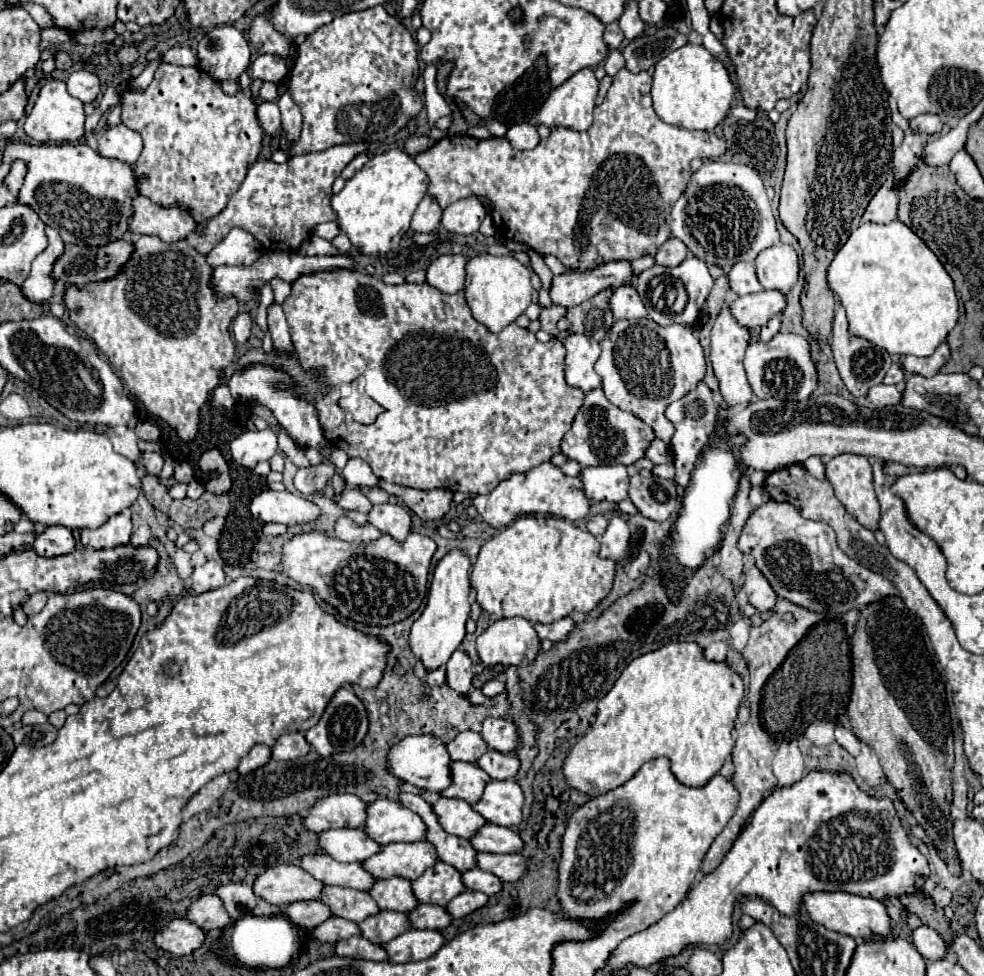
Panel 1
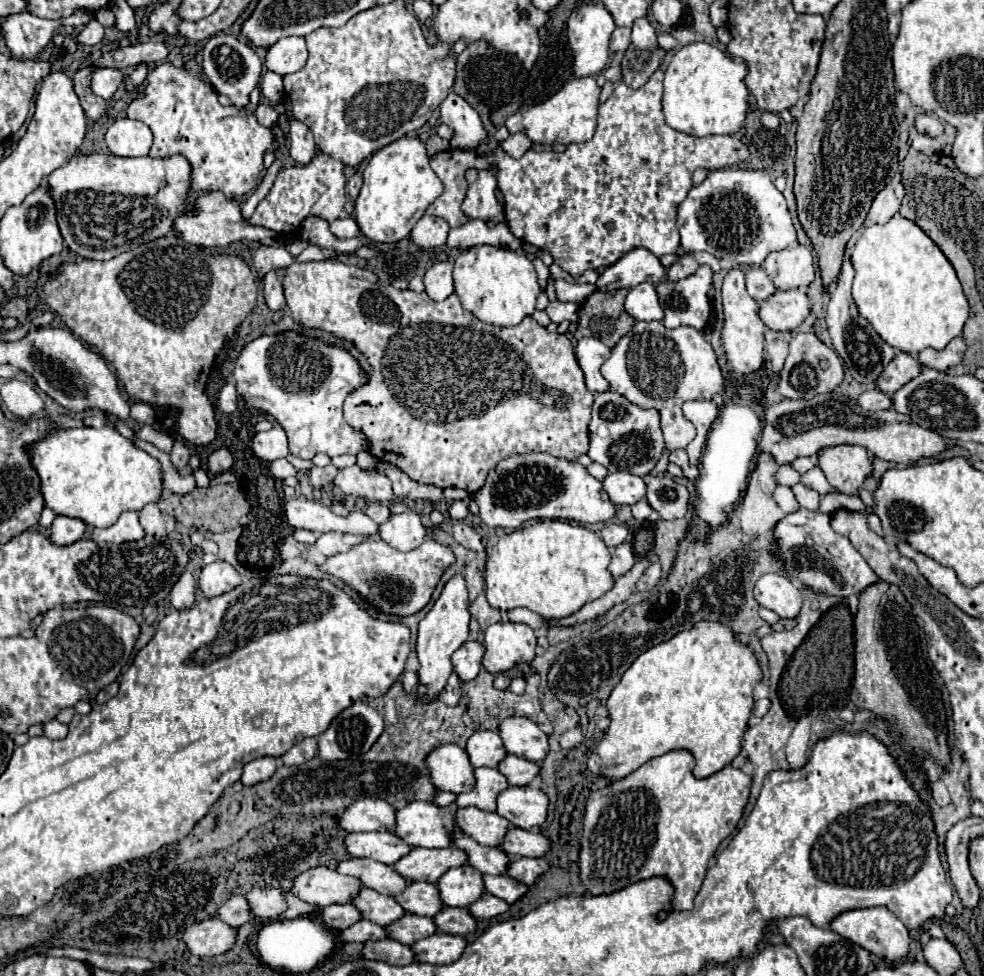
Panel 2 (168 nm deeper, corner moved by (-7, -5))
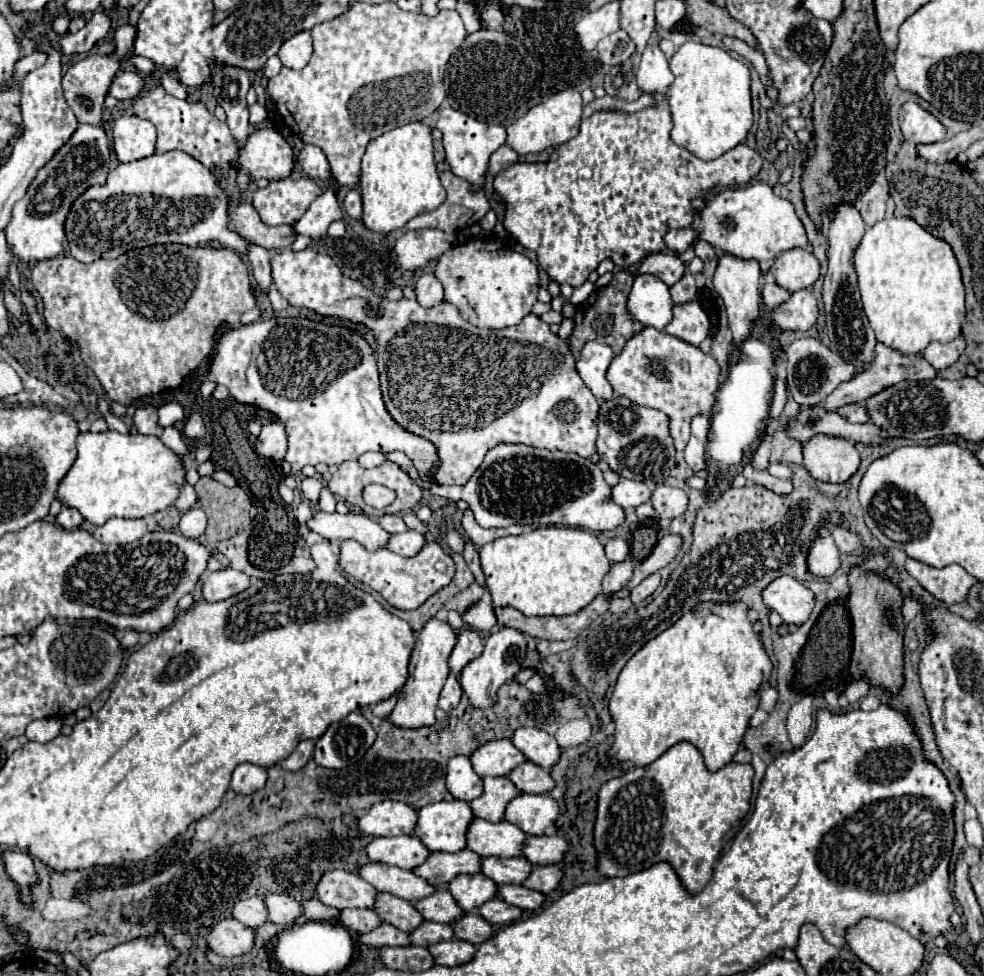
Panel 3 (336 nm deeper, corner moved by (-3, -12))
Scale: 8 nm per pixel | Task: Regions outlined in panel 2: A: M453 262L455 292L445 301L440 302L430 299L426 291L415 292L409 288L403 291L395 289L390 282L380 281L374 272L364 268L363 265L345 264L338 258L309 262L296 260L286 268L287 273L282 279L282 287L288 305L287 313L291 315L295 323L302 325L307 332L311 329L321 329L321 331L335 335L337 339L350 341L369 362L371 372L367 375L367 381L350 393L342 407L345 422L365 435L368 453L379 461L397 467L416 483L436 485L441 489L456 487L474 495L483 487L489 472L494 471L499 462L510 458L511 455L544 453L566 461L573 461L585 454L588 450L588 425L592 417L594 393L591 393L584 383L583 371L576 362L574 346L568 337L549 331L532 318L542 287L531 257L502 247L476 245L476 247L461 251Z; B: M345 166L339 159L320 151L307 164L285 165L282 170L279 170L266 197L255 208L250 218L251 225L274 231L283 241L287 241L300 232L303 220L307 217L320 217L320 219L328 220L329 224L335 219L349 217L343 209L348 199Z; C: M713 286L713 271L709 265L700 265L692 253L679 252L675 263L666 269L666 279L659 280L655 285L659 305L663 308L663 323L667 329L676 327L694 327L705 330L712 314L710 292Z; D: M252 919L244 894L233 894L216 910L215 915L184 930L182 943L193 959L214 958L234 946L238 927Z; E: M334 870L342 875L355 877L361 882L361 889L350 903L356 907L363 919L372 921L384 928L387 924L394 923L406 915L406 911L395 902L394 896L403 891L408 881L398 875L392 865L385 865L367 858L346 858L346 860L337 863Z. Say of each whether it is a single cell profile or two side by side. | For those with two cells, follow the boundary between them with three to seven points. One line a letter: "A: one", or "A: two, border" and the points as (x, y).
A: two, border (454, 294), (467, 310), (484, 322), (511, 326), (527, 315), (531, 316)
B: one
C: two, border (699, 267), (683, 278), (675, 280), (666, 278)
D: two, border (214, 915), (225, 922), (236, 930)
E: two, border (361, 886), (367, 886), (383, 894), (393, 896)

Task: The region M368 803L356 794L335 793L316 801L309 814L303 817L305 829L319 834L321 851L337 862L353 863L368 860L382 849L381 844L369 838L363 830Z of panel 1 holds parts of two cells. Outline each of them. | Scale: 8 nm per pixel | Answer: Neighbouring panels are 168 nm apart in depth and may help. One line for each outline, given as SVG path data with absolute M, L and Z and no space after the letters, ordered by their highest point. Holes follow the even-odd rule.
M335 793L316 801L309 814L303 817L305 829L321 832L341 828L363 828L368 803L356 794Z
M341 828L321 832L321 851L337 862L353 863L368 860L382 849L381 844L369 838L363 828Z

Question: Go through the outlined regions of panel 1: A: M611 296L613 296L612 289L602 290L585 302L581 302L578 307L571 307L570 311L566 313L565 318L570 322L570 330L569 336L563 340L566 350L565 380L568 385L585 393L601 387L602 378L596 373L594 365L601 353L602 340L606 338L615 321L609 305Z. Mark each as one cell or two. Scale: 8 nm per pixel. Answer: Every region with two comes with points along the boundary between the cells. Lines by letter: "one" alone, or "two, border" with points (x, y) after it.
A: two, border (569, 333), (584, 333), (600, 343)

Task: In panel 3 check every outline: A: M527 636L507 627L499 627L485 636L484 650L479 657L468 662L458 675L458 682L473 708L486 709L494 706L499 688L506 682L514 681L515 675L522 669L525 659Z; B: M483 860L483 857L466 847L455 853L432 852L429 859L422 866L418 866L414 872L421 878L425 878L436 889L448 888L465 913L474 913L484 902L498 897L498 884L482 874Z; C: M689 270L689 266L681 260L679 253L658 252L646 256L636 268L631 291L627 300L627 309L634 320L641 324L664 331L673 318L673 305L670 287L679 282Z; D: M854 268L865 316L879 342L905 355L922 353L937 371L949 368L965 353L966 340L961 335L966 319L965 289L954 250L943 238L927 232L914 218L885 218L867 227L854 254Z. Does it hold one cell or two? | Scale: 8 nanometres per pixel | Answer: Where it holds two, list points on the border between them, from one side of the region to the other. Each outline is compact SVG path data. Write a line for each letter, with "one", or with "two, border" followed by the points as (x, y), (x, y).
A: one
B: two, border (481, 873), (460, 873), (447, 887)
C: two, border (637, 273), (653, 273), (669, 287)
D: two, border (960, 335), (945, 342), (931, 341), (922, 350), (922, 353)

